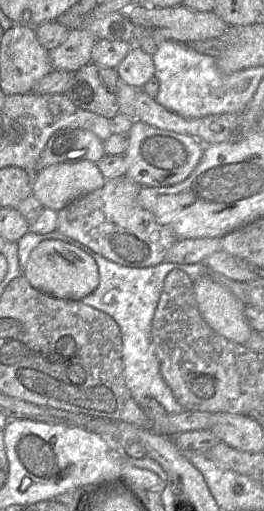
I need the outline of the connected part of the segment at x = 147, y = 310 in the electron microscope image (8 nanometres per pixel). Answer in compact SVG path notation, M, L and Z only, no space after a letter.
M28 231L16 242L18 246L19 265L23 275L30 253L39 243L45 240L60 240L71 244L95 260L99 271L99 284L91 294L85 296L80 301L85 305L106 313L113 318L118 325L122 337L122 359L125 383L133 399L138 403L139 399L152 397L163 406L168 414L177 414L185 411L185 408L177 402L171 389L161 375L160 363L152 343L151 325L162 293L164 280L168 273L174 269L185 272L192 282L203 275L207 275L215 282L227 288L246 305L248 302L247 282L231 280L220 273L209 271L203 263L180 264L162 262L151 267L127 267L104 258L79 241L59 231L46 234L37 234Z

